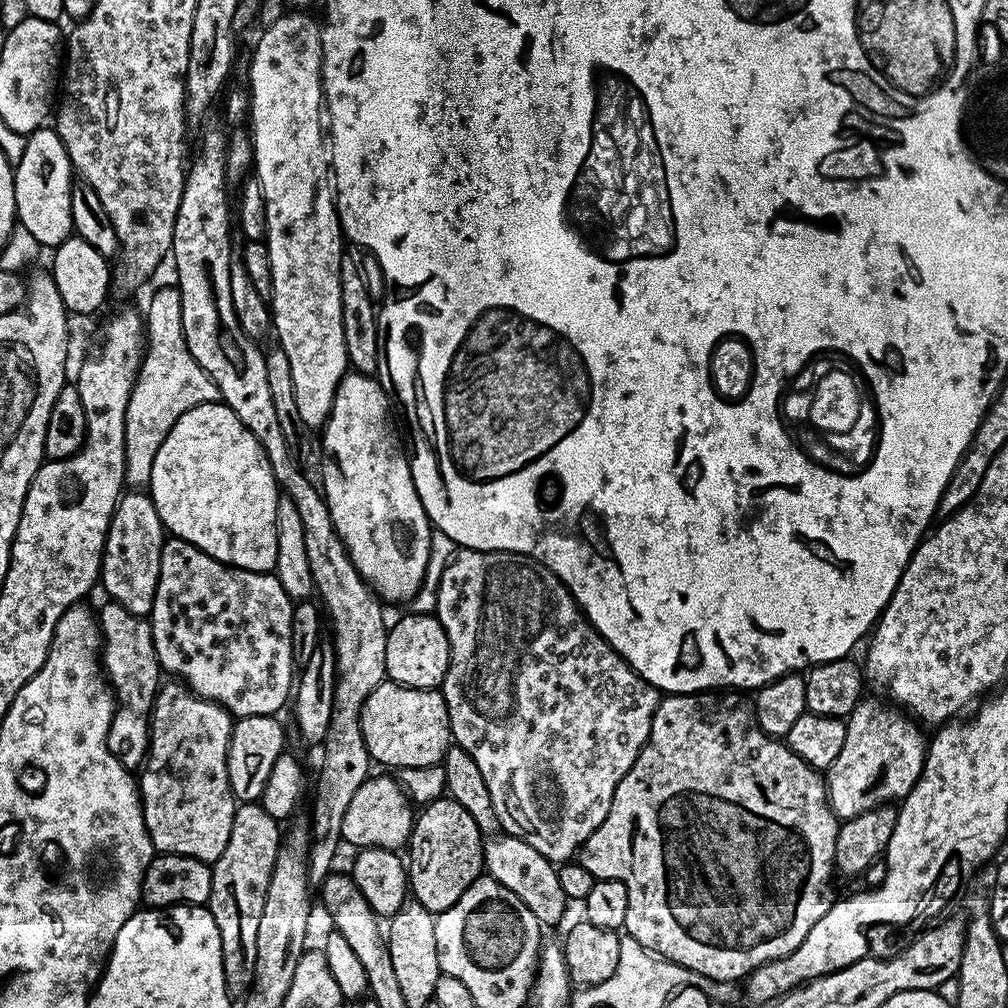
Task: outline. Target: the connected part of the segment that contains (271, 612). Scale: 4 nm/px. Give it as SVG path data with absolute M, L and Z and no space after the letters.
M175 538L165 539L162 546L162 562L158 570L158 590L154 594L154 606L150 617L156 657L161 669L167 675L168 672L172 675L169 677L179 678L197 696L213 700L215 704L220 704L228 712L232 713L233 717L276 716L283 710L284 703L287 700L289 703L290 697L294 692L294 672L292 676L294 665L292 662L292 647L290 646L293 607L294 602L286 594L286 590L282 590L282 582L278 582L278 578L272 572L251 572L250 570L234 568L231 564L223 564L214 558L210 558L210 554L198 550L198 546L194 546L190 542Z

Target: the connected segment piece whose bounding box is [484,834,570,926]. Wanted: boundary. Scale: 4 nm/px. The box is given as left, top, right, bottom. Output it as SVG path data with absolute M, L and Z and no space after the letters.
M492 834L484 842L484 872L493 876L506 890L514 890L530 910L540 920L541 925L556 924L570 907L568 896L558 882L558 868L553 861L547 860L534 846L522 842L522 838L507 834Z

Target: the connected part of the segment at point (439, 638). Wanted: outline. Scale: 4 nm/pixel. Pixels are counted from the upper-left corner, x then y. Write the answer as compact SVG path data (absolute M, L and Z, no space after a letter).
M412 612L389 627L386 638L387 679L402 688L439 689L450 666L450 642L442 622L434 614Z

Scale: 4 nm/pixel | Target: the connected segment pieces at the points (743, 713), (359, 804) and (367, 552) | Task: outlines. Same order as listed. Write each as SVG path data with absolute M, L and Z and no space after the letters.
M709 690L707 692L665 695L660 701L658 710L654 710L654 722L650 726L648 743L642 746L638 758L634 762L634 766L630 766L626 778L622 778L622 782L618 782L618 790L614 790L614 802L610 802L610 814L606 814L606 818L602 818L602 826L598 826L598 830L594 830L594 834L590 834L590 838L586 838L586 842L578 853L579 864L586 870L590 870L590 874L595 876L597 880L617 880L626 886L628 905L626 906L626 922L624 923L623 931L627 935L636 938L642 947L647 948L649 952L655 953L656 956L663 960L677 963L678 966L686 966L687 969L696 970L708 978L735 980L737 982L751 976L753 968L761 968L763 964L768 964L771 960L780 960L794 950L798 950L798 946L802 946L806 934L810 934L814 922L818 922L818 918L822 918L822 914L826 914L826 910L830 910L830 906L834 903L832 874L834 875L834 869L836 868L835 842L838 839L838 830L841 825L841 821L832 813L832 807L828 801L828 785L825 777L817 769L811 768L806 762L802 762L802 758L798 758L798 754L794 754L794 750L789 748L783 739L766 736L759 728L753 726L754 704L749 697L747 700L744 696L747 695L741 694L736 690L728 690L723 694L716 690Z
M375 776L367 778L351 798L342 822L341 839L347 845L354 845L354 848L386 848L395 851L405 847L411 839L414 810L402 787L393 777Z
M349 371L340 379L340 385L334 394L334 406L318 436L319 483L322 485L324 501L328 503L330 518L358 574L381 601L408 602L424 580L434 529L422 506L422 498L418 498L418 490L414 490L414 478L408 465L409 453L401 437L399 440L392 429L388 404L390 405L390 397L375 375L363 376L360 372Z

